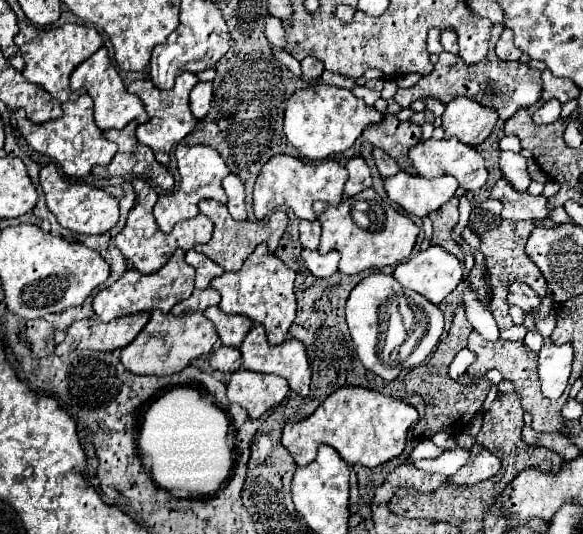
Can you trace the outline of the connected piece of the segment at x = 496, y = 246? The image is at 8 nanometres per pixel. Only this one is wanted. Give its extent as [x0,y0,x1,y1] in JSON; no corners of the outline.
[481,220,547,330]

